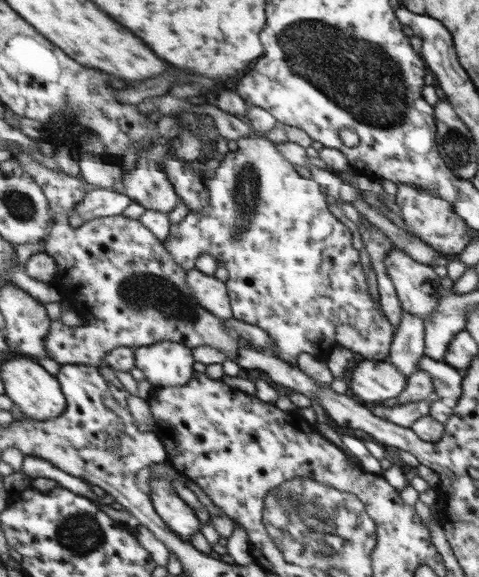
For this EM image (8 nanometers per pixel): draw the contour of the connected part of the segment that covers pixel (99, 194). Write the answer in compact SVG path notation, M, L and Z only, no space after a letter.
M97 188L90 190L84 201L75 207L71 215L78 213L86 222L99 217L122 215L134 202L125 190Z

